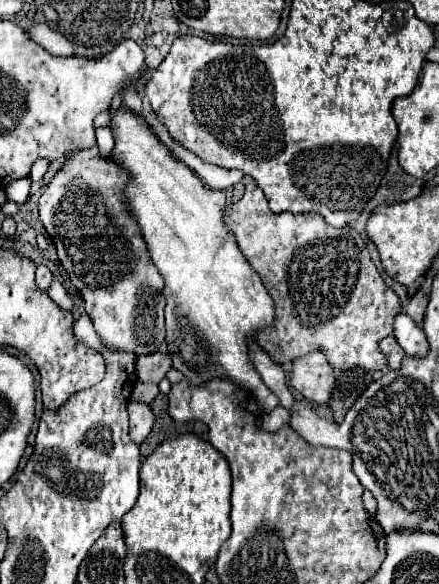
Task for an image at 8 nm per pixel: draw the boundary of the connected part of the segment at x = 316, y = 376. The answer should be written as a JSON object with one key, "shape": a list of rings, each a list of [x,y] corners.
{"shape":[[[313,351],[305,357],[293,359],[289,383],[305,399],[321,405],[321,403],[329,403],[335,377],[325,355],[319,351]]]}

